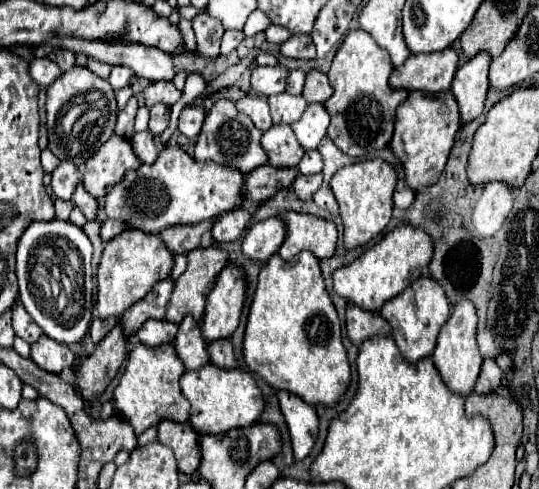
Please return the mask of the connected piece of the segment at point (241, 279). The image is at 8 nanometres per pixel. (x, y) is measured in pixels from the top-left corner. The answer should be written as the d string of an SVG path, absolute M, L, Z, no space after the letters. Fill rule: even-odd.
M227 264L225 270L221 270L221 274L217 276L201 320L201 336L207 344L229 338L235 332L241 320L243 300L245 276L239 268Z

